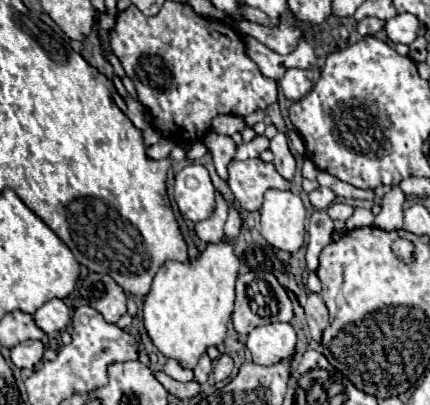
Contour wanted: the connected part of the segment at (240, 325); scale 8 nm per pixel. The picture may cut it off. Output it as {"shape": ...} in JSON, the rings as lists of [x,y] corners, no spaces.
{"shape":[[[239,275],[239,279],[237,279],[237,297],[235,297],[235,311],[233,311],[233,327],[241,335],[247,335],[257,325],[265,323],[265,319],[261,319],[251,309],[251,299],[247,297],[247,283],[249,283],[249,279],[251,279],[251,275]]]}

